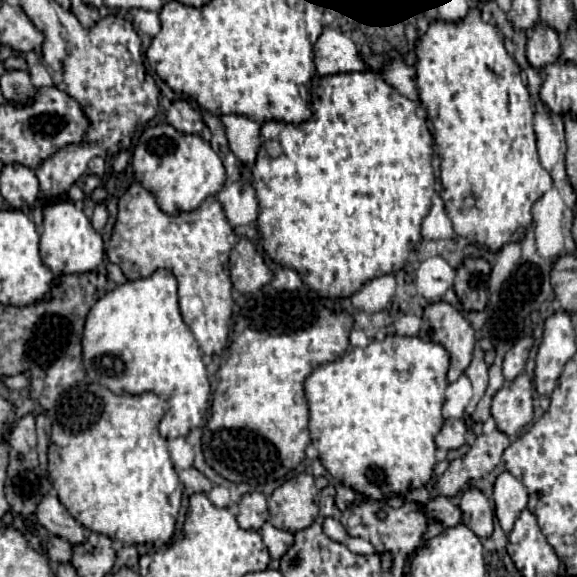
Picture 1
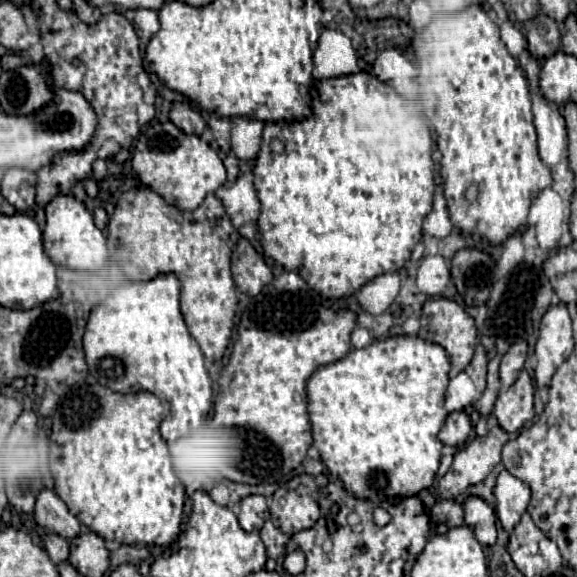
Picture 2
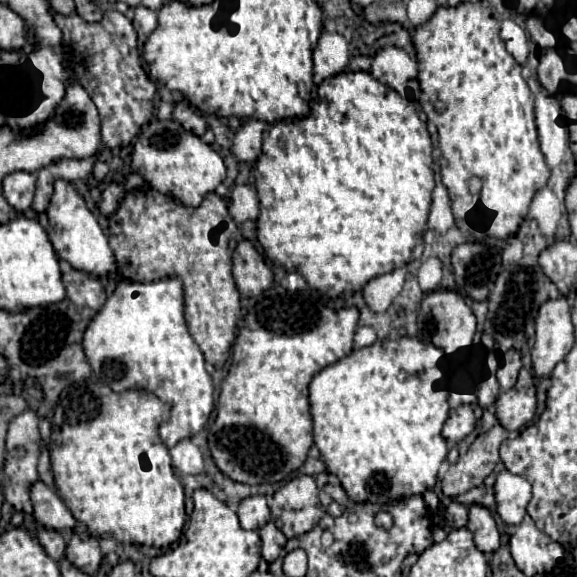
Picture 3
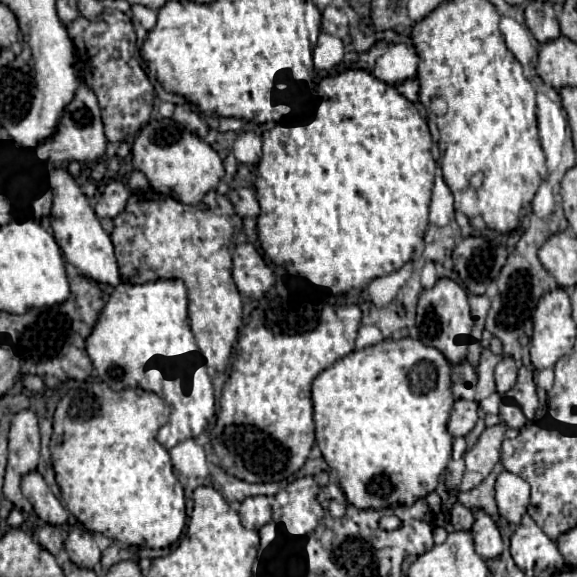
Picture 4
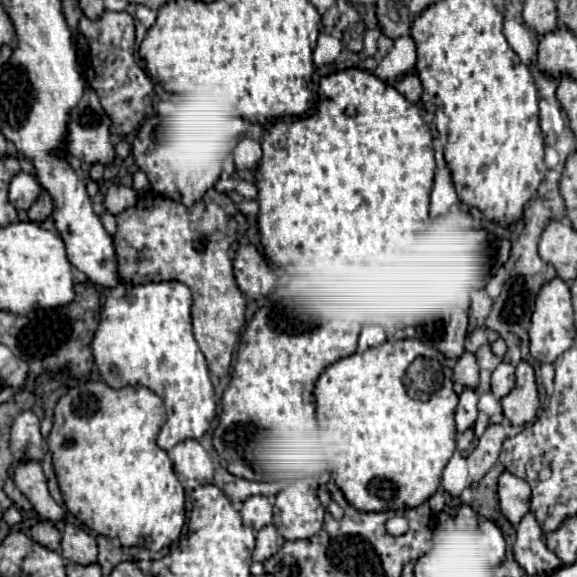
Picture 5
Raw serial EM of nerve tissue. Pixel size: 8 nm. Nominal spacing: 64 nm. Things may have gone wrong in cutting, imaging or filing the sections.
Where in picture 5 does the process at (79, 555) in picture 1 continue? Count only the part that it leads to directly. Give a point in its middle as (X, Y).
(79, 547)

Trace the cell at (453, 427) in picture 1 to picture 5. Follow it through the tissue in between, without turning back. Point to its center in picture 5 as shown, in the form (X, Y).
(466, 413)

